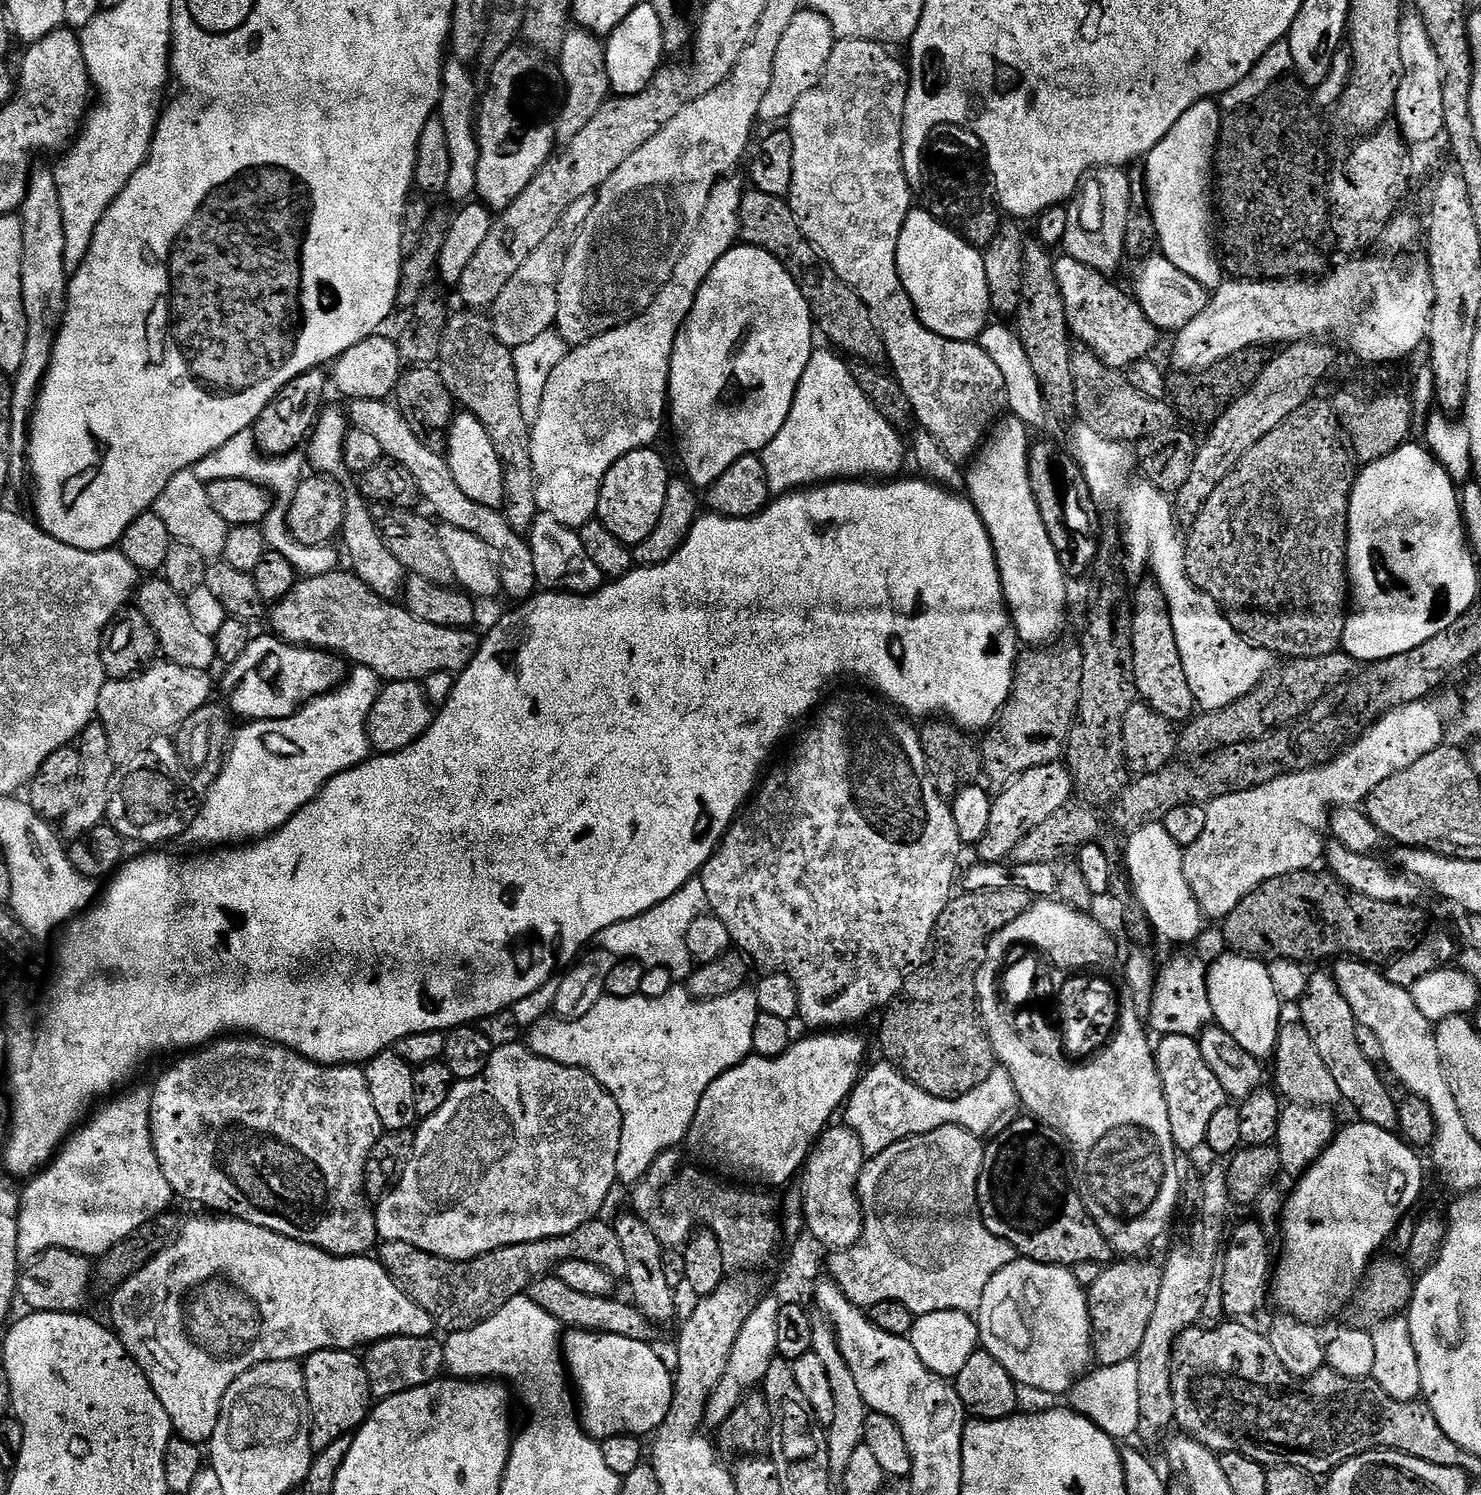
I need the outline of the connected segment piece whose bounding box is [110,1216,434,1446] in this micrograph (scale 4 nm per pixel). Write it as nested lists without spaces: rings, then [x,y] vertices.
[[[200,1216],[197,1220],[190,1221],[185,1228],[183,1225],[171,1243],[165,1246],[149,1264],[142,1266],[142,1270],[138,1270],[138,1274],[134,1274],[134,1278],[130,1278],[110,1296],[110,1300],[112,1300],[110,1327],[122,1342],[122,1346],[132,1355],[137,1366],[144,1371],[150,1386],[154,1386],[154,1394],[158,1394],[158,1402],[162,1402],[162,1406],[166,1406],[166,1414],[170,1414],[173,1433],[179,1439],[189,1440],[192,1444],[201,1446],[207,1445],[214,1434],[214,1426],[218,1426],[218,1414],[222,1410],[222,1398],[226,1398],[226,1390],[230,1390],[230,1386],[234,1386],[234,1382],[238,1378],[242,1378],[242,1374],[246,1374],[246,1370],[250,1370],[262,1362],[267,1360],[300,1362],[310,1354],[327,1348],[360,1350],[391,1336],[433,1335],[434,1325],[430,1314],[426,1314],[426,1310],[422,1310],[422,1306],[418,1306],[402,1288],[397,1286],[387,1270],[382,1267],[379,1259],[368,1254],[335,1256],[329,1252],[323,1252],[321,1248],[291,1240],[282,1234],[274,1234],[262,1226],[254,1226],[245,1220],[212,1219],[216,1220],[207,1220],[206,1217]]]

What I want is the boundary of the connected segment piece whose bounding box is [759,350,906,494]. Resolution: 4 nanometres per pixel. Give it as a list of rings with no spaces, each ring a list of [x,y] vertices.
[[[813,351],[810,362],[806,362],[806,370],[802,374],[802,382],[798,382],[798,390],[794,394],[794,402],[790,406],[790,414],[786,418],[782,430],[778,430],[776,437],[765,446],[763,452],[759,453],[761,462],[766,466],[766,478],[773,493],[783,494],[786,492],[795,492],[809,486],[815,486],[841,478],[896,478],[901,475],[900,467],[904,464],[904,452],[906,456],[906,440],[900,437],[903,435],[901,435],[893,424],[886,422],[886,418],[882,418],[882,414],[878,414],[878,410],[874,410],[870,398],[866,398],[866,394],[862,394],[858,382],[853,378],[852,368],[849,365],[844,365],[839,360],[841,357],[835,351],[832,352]]]

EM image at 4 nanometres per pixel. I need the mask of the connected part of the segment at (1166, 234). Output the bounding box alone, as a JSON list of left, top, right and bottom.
[1143,99,1226,290]

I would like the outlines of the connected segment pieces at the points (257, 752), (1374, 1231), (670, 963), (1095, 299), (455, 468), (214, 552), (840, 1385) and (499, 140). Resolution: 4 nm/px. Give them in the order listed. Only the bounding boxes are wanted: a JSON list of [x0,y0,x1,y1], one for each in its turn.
[[186,666,382,846],[1274,1122,1424,1326],[599,878,707,981],[1052,254,1158,370],[446,410,508,509],[154,470,230,562],[812,1322,870,1477],[476,46,562,214]]

